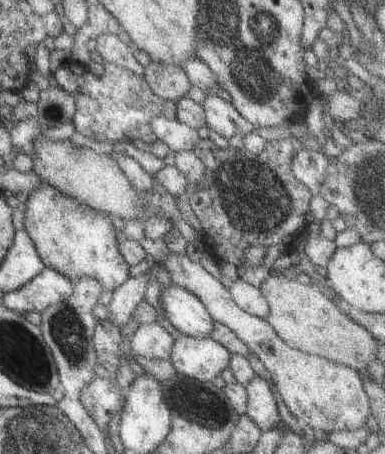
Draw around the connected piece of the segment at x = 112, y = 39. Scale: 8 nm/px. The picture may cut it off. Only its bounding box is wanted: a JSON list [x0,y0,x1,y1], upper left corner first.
[94,33,142,76]

